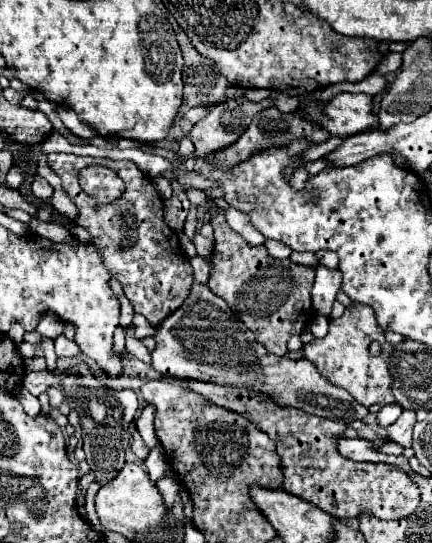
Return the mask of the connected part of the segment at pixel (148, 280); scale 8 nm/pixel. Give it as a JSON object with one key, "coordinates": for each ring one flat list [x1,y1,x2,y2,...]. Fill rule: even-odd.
{"coordinates":[[52,153,52,155,48,155,48,165,60,175,64,191,70,195,70,199,80,209,80,215,74,219,74,223,92,233,92,237,94,237,92,243,98,245,98,249,102,251,102,259,106,259,106,267,112,271,112,275,124,287,124,295,132,303,134,311,144,315,152,327,158,327,168,315,172,315,184,303,184,299,188,297,188,293,192,289,192,281,194,279,192,279,192,267,190,267,188,259,182,255,182,251,180,251,178,235,164,223,162,197,154,189,152,179,146,173,142,173,132,161,112,161,112,159,94,159,94,157,76,157,76,155,66,155,66,153],[62,161,92,161,94,165,102,165,102,167,114,169,114,173,124,181,126,193,118,201,114,201,114,205,98,205,96,199,86,195,80,189,80,185,78,185,80,167,62,173]]}

